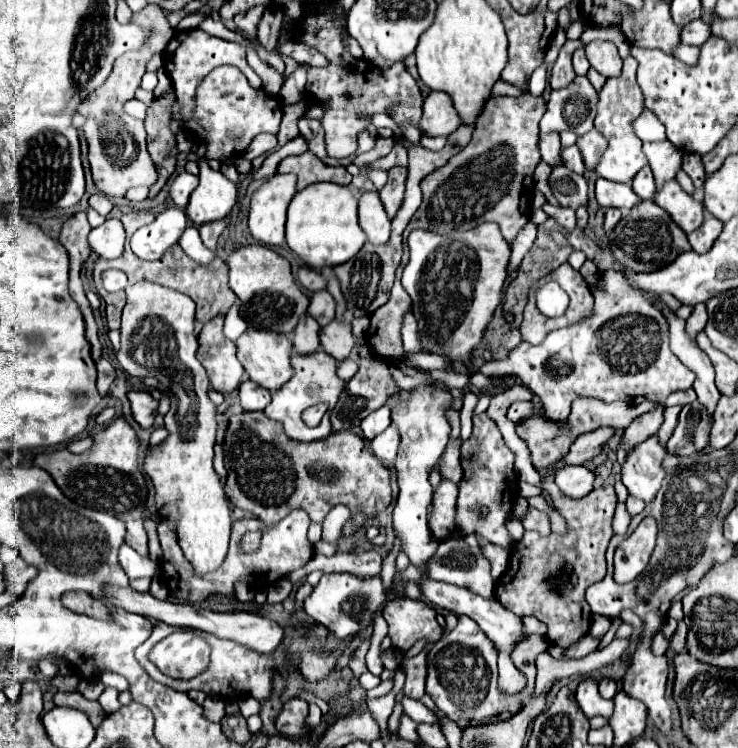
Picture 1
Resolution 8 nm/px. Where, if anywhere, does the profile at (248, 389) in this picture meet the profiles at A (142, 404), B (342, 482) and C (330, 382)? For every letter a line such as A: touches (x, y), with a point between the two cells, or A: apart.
A: apart
B: touches (253, 410)
C: touches (269, 403)

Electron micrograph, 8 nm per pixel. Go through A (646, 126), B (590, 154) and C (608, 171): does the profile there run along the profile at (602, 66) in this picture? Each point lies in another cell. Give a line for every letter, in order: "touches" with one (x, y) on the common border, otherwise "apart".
A: apart
B: apart
C: touches (620, 72)

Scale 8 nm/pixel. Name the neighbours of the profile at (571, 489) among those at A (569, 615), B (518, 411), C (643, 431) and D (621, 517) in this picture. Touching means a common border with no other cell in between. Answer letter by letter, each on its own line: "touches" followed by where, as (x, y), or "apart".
A: touches (570, 496)
B: apart
C: apart
D: apart

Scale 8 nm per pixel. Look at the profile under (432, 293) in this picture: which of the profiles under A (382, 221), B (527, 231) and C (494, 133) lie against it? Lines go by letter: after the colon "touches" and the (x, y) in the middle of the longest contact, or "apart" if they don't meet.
A: apart
B: touches (510, 257)
C: touches (466, 230)

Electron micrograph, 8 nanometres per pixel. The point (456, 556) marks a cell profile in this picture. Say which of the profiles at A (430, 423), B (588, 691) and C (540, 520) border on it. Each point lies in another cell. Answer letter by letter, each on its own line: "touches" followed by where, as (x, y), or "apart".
A: touches (432, 556)
B: apart
C: apart

